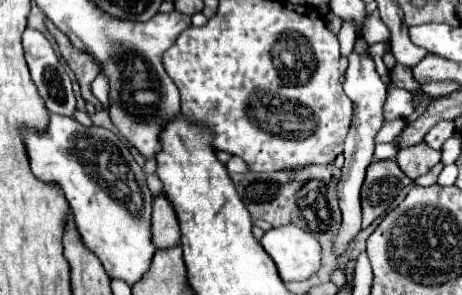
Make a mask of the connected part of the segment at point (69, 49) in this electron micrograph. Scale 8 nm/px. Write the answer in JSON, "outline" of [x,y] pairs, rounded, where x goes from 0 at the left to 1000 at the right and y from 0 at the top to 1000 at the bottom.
{"outline":[[[100,71],[100,92],[104,92],[104,105],[121,125],[121,146],[126,146],[126,166],[130,166],[130,180],[134,180],[134,193],[143,200],[143,214],[147,214],[147,227],[165,247],[165,268],[173,292],[173,315],[177,332],[193,346],[195,342],[203,356],[210,339],[197,312],[197,281],[216,247],[216,227],[212,227],[212,214],[195,193],[195,186],[186,186],[186,180],[177,180],[177,173],[165,173],[156,153],[152,153],[152,139],[147,139],[147,125],[139,119],[139,112],[130,112],[108,71]]]}

